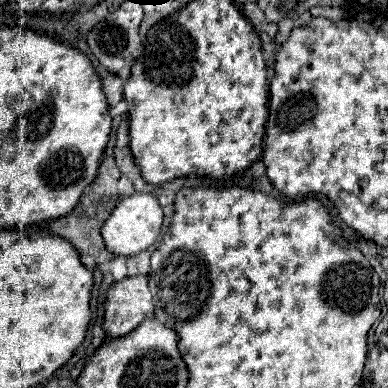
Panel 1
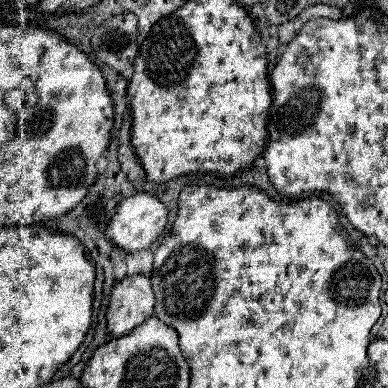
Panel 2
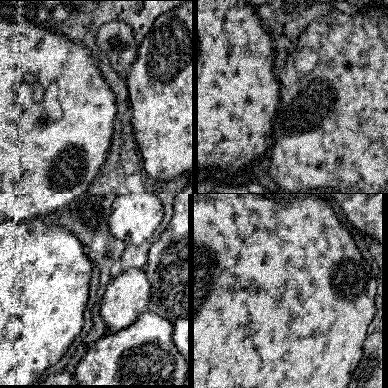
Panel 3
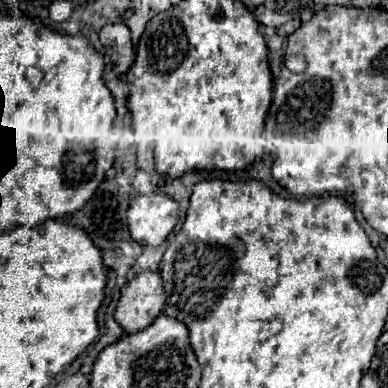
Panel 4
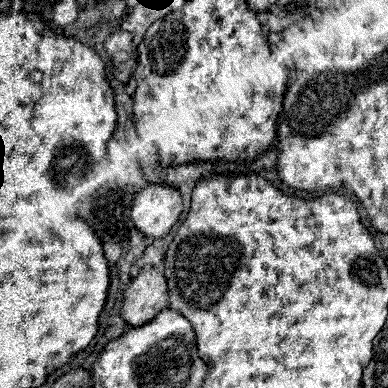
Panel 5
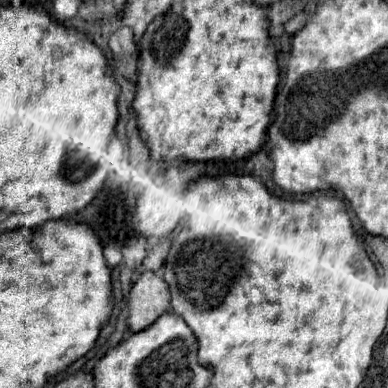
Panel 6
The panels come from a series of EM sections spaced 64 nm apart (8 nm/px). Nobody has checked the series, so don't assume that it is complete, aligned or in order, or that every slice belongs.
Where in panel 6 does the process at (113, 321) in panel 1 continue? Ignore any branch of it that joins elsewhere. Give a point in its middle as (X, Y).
(150, 298)

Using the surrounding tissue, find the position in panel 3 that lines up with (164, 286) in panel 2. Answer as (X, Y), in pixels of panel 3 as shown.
(157, 282)

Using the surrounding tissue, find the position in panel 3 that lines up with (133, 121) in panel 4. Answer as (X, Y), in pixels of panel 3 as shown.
(137, 121)

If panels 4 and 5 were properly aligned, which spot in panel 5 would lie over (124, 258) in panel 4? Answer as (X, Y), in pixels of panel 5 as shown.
(123, 254)

